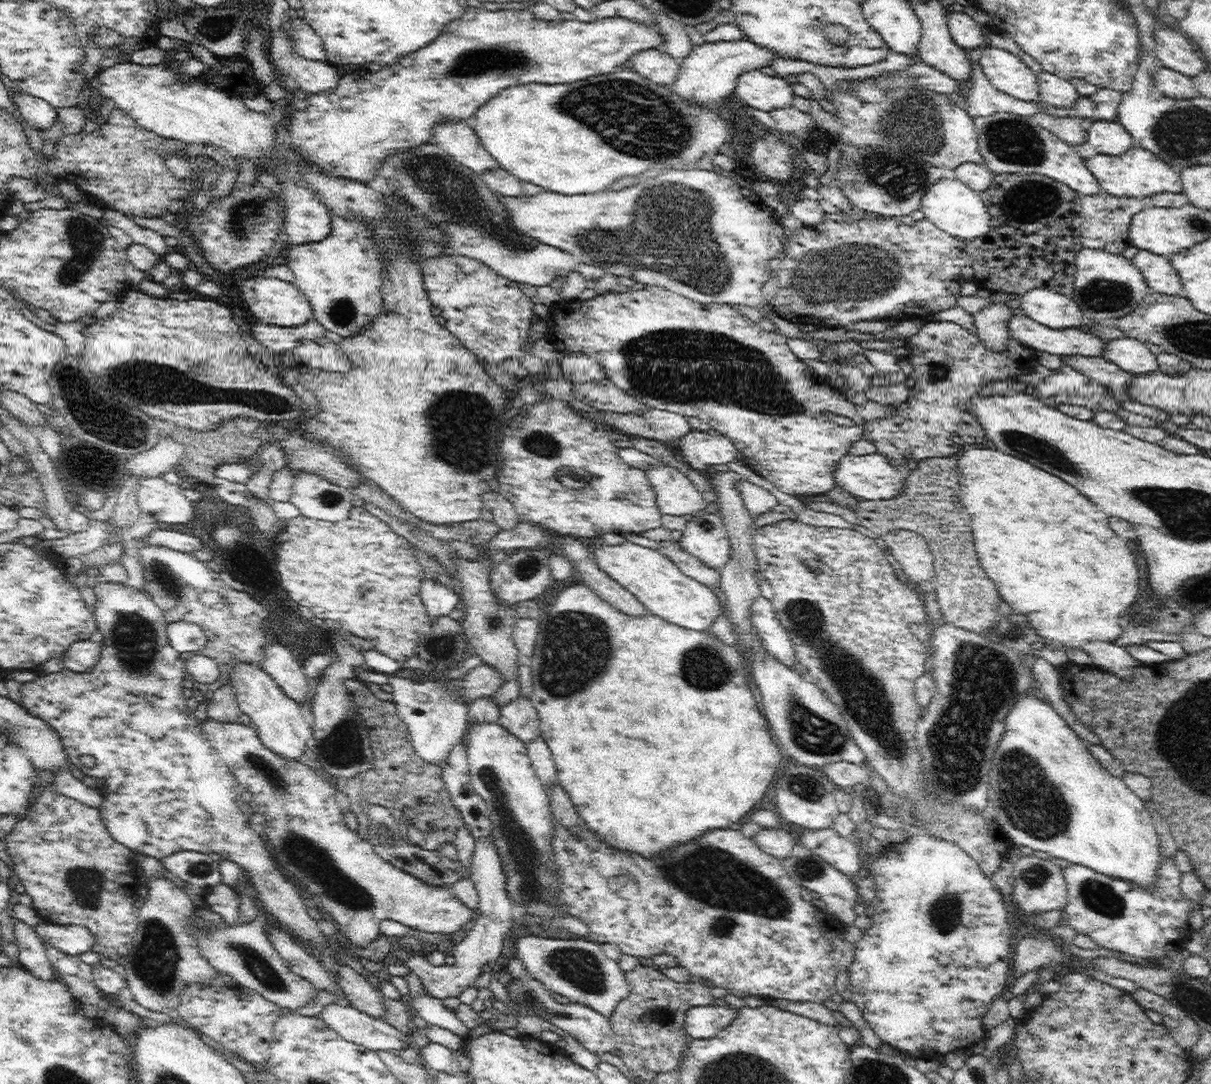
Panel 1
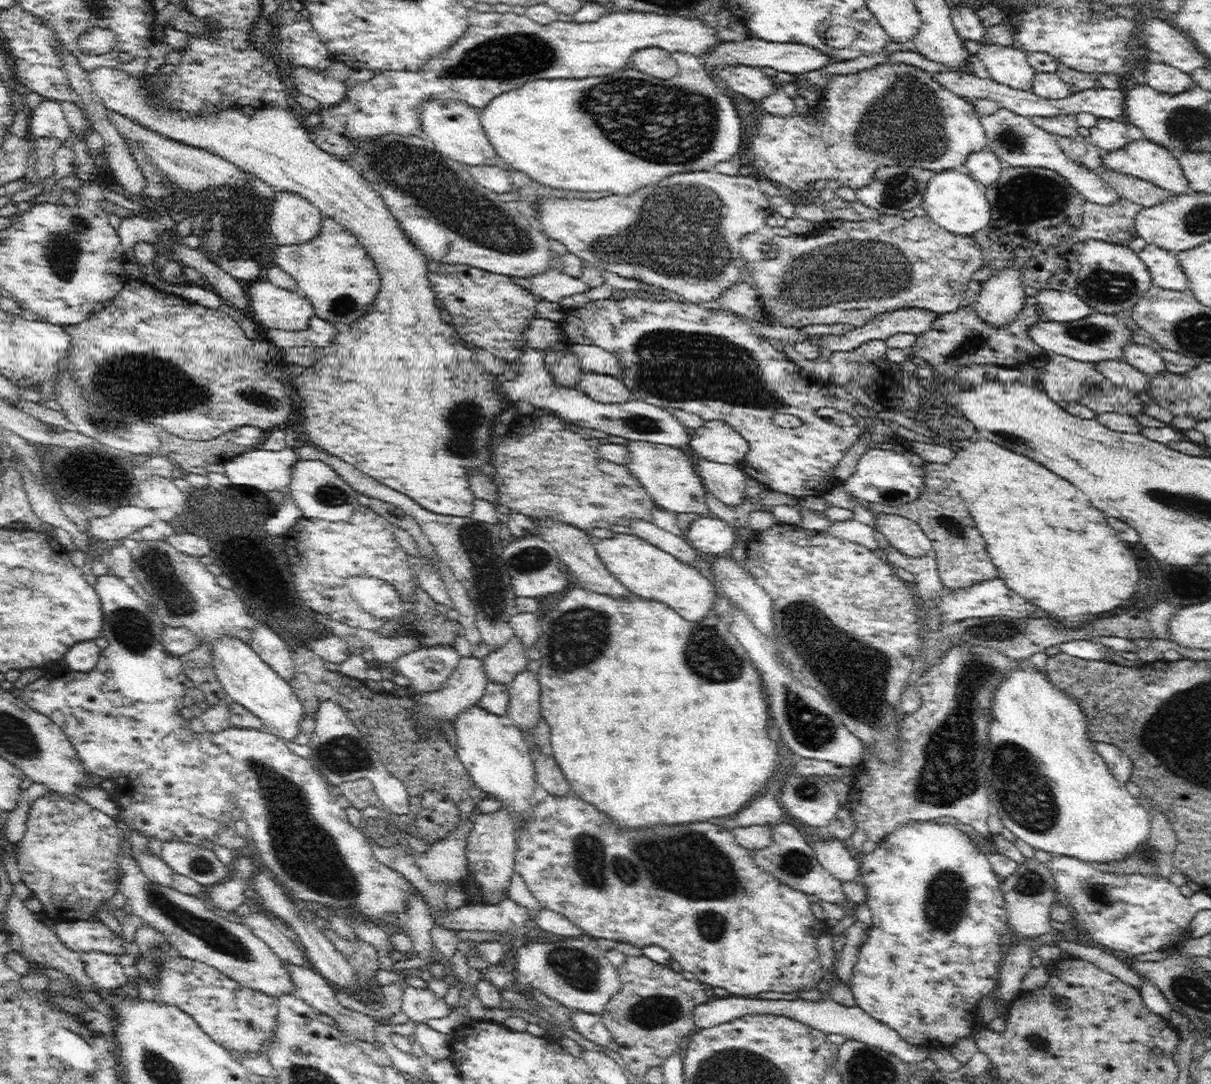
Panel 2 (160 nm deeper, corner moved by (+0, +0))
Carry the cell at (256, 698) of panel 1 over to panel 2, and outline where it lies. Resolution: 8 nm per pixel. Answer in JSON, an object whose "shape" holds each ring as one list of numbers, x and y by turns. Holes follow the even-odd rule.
{"shape":[[236,638,222,639,214,645,214,666,225,696,260,719,263,730,284,742,294,742,300,736,303,732,300,724,307,712,291,686,268,663,262,662,254,649]]}

